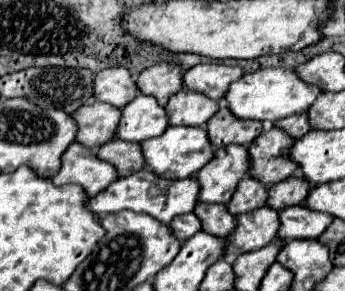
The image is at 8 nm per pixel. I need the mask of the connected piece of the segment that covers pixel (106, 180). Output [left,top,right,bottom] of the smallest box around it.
[52,142,116,196]

